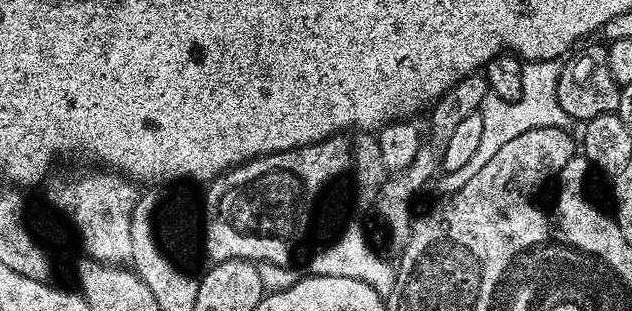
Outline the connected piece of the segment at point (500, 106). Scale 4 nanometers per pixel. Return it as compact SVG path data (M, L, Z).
M525 62L521 68L521 95L514 102L505 102L499 96L489 93L483 100L479 112L483 116L483 140L479 144L479 155L482 159L495 156L507 140L515 140L515 136L523 136L523 132L531 132L535 128L570 125L571 119L563 108L559 108L557 85L561 75L562 63L551 62Z

